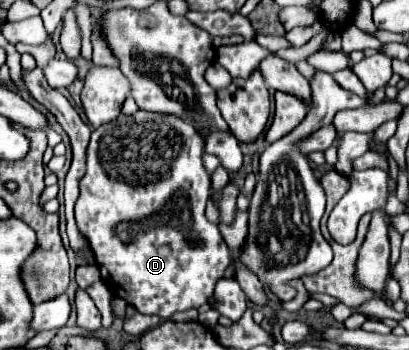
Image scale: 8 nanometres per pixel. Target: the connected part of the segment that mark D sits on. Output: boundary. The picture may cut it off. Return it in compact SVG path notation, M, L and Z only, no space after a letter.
M138 109L134 115L120 113L120 117L116 121L94 129L88 151L86 151L86 173L80 181L80 197L76 201L76 225L78 225L80 233L84 233L88 245L90 245L96 265L102 275L102 283L110 289L110 293L114 297L124 299L128 305L136 307L140 313L158 315L162 321L170 319L178 311L186 311L190 307L198 309L202 305L206 305L212 297L214 283L224 275L224 271L230 265L228 245L224 245L224 239L220 237L218 227L214 223L208 223L204 217L204 209L206 209L206 201L210 197L212 183L210 183L210 173L206 171L206 167L202 163L202 155L204 155L204 137L200 137L200 133L196 133L196 129L192 129L192 125L186 125L186 121L180 121L180 117L172 117L168 113L148 113L142 109Z

